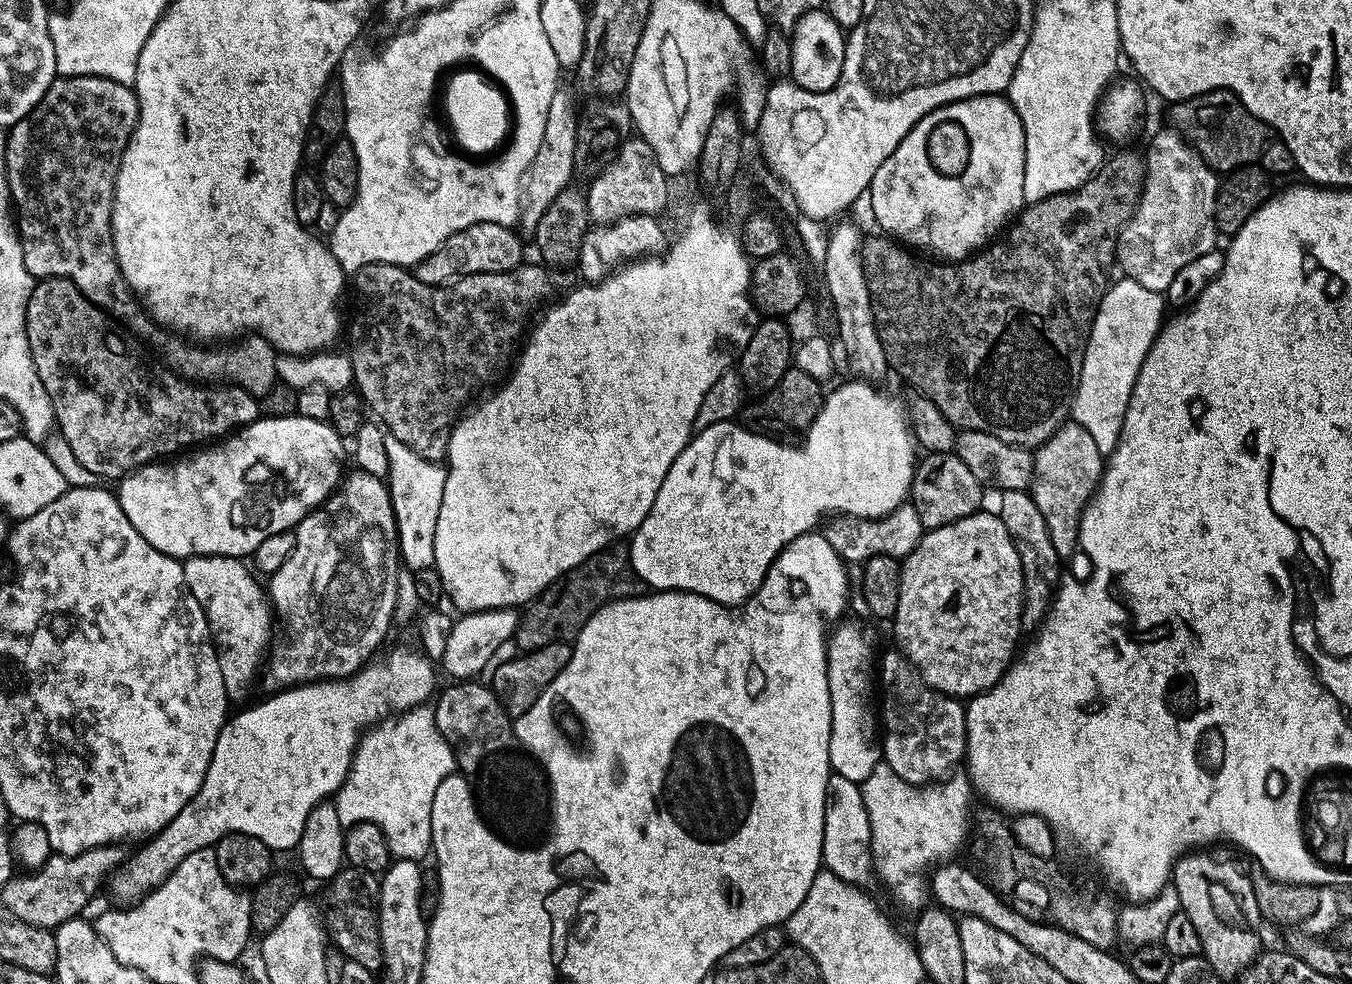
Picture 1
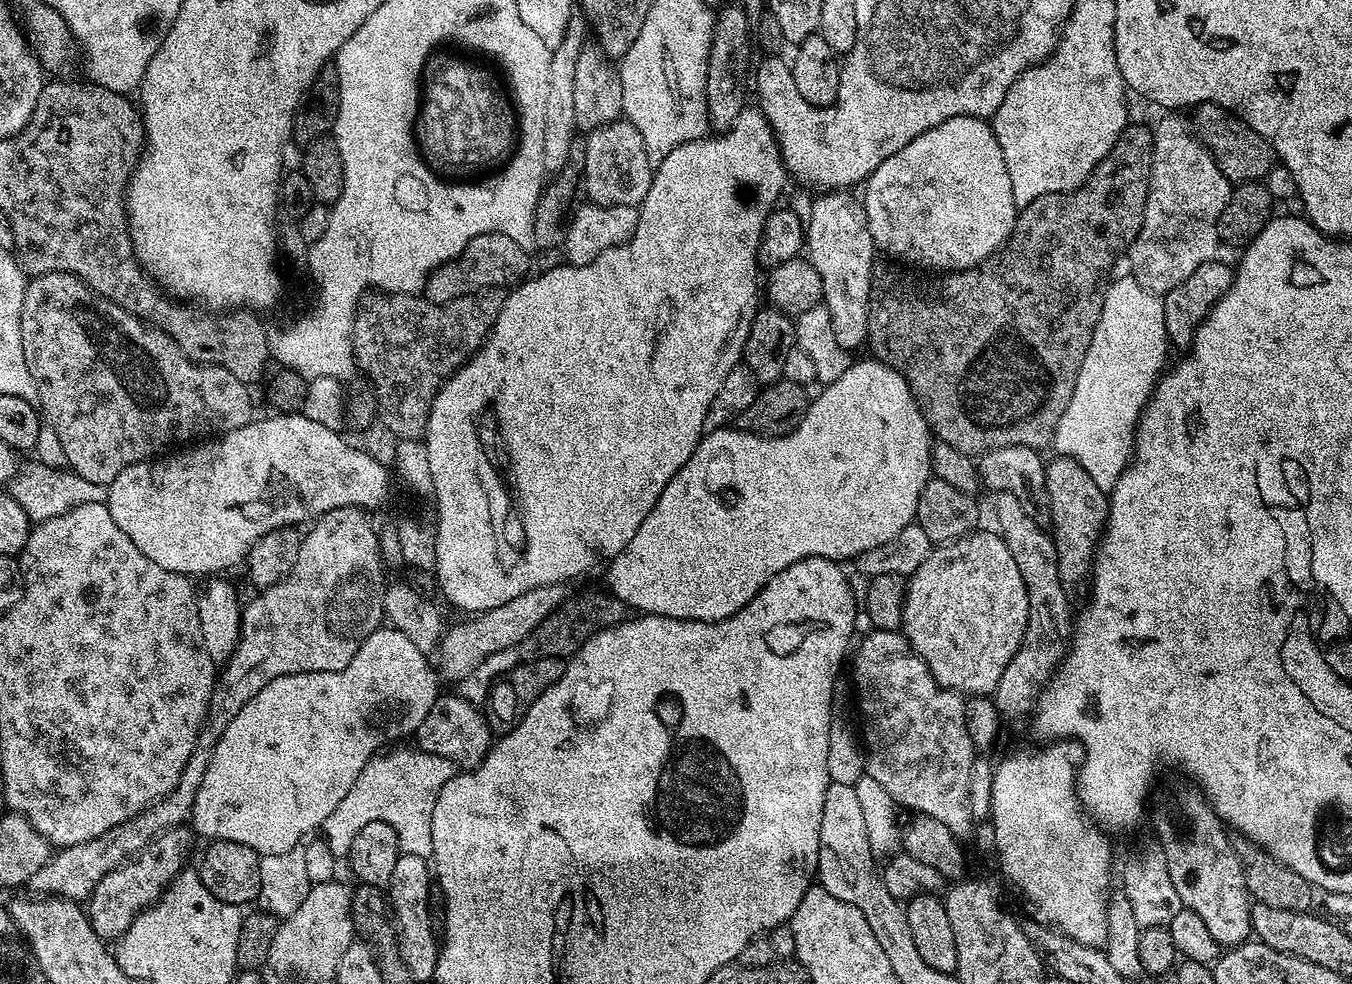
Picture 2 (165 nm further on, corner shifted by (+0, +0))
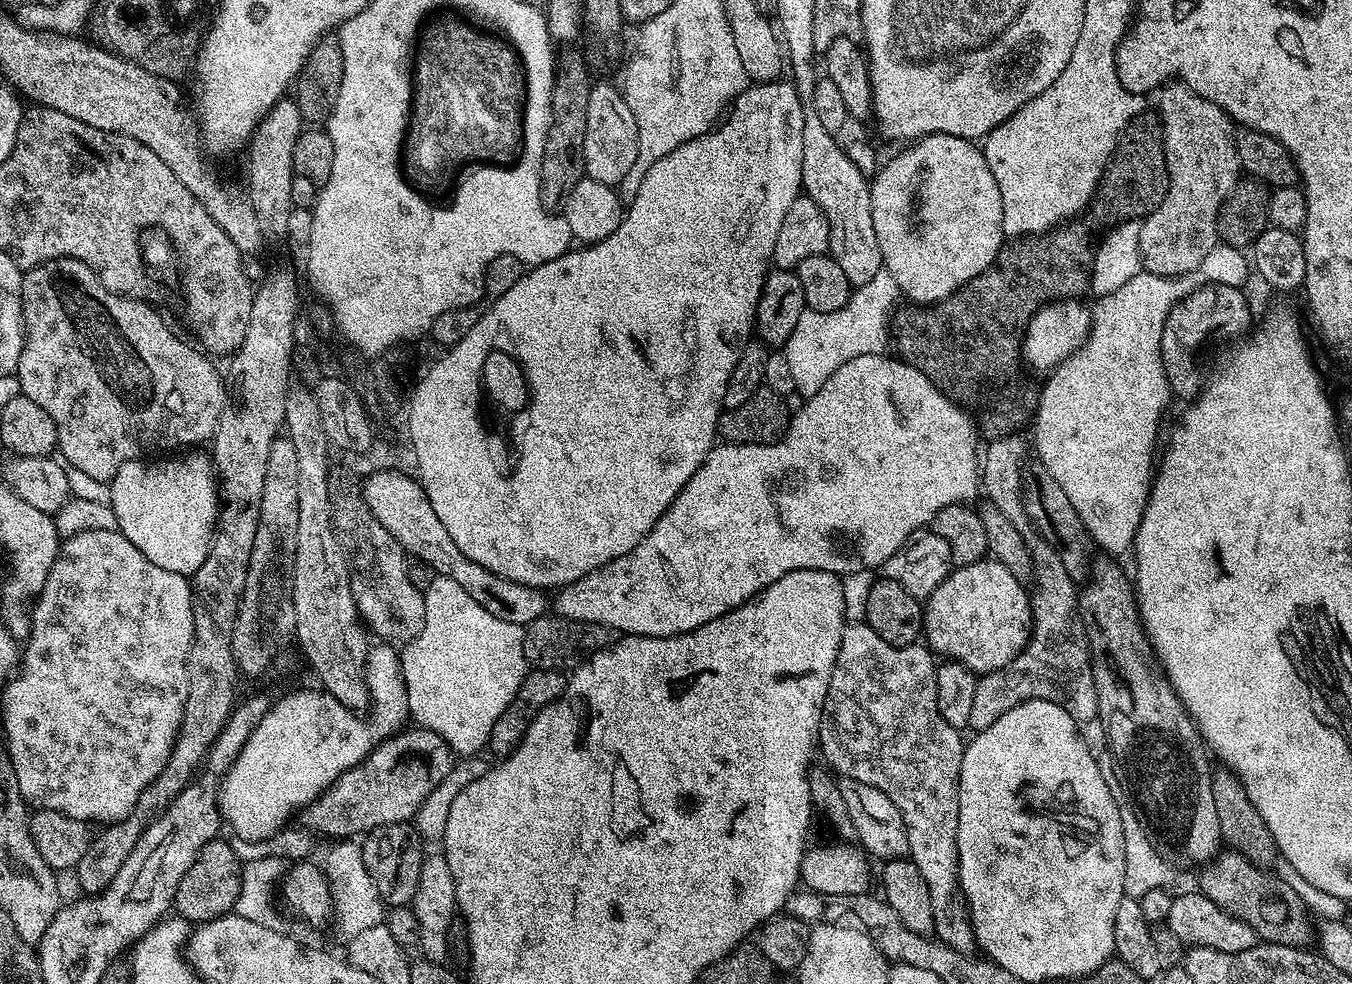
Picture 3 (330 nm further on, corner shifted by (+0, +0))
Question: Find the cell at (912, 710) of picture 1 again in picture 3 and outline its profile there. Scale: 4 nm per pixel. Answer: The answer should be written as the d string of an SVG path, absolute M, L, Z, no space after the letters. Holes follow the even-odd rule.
M848 624L840 639L836 665L830 674L830 686L824 699L824 713L820 715L818 748L840 771L841 777L876 787L896 804L908 831L907 855L916 863L918 870L922 870L926 886L930 886L935 935L940 935L938 940L941 945L963 954L974 948L972 921L958 887L956 866L960 763L966 744L963 739L960 741L961 729L950 726L938 710L936 666L933 653L923 643L895 648L890 646L890 642L878 638L870 625Z

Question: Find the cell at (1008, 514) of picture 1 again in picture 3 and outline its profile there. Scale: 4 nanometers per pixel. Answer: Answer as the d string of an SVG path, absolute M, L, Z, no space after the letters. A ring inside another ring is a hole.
M1000 434L995 438L996 440L992 440L988 444L988 449L983 449L982 452L982 488L986 493L988 491L988 496L993 505L996 506L998 510L1002 512L1002 514L1006 515L1007 518L1010 518L1010 522L1014 524L1016 530L1018 530L1018 534L1024 537L1028 536L1027 540L1025 540L1025 545L1027 548L1040 548L1040 552L1044 552L1044 556L1048 556L1048 560L1040 560L1040 571L1034 574L1034 585L1036 584L1036 593L1033 591L1030 596L1030 603L1032 605L1032 626L1030 629L1030 635L1028 638L1028 645L1023 648L1020 653L1008 663L1006 666L1002 666L998 670L994 670L993 672L985 672L983 675L979 677L975 681L973 690L972 690L972 705L970 706L970 718L968 719L968 728L971 729L973 733L984 732L990 726L994 726L994 722L998 722L998 718L1002 718L1002 714L1006 714L1006 710L1014 710L1014 706L1018 706L1022 702L1026 702L1027 700L1045 700L1046 702L1054 702L1058 706L1062 706L1062 710L1066 710L1066 714L1070 714L1073 718L1078 722L1084 722L1084 720L1096 720L1098 716L1098 698L1096 697L1096 685L1092 682L1092 655L1090 654L1090 650L1088 649L1088 635L1086 634L1086 630L1084 629L1084 623L1080 621L1080 610L1078 607L1078 588L1077 585L1070 578L1070 574L1066 574L1066 566L1062 566L1062 562L1060 560L1052 560L1052 553L1055 550L1051 550L1048 552L1051 546L1049 546L1047 540L1044 539L1043 536L1040 535L1039 532L1036 531L1035 528L1028 532L1028 530L1032 527L1030 521L1027 524L1024 522L1028 519L1027 514L1024 512L1024 502L1020 499L1020 475L1023 474L1026 461L1030 456L1030 448L1024 445L1024 440L1020 436L1012 436L1013 434Z

